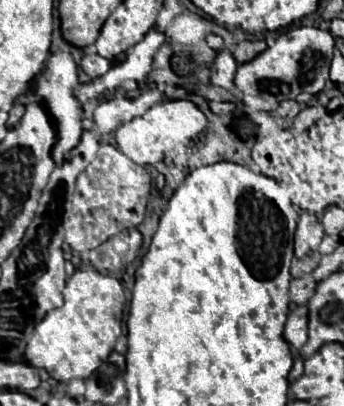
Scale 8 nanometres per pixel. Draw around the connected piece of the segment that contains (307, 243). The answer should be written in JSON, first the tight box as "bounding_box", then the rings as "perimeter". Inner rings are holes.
{"bounding_box":[296,212,324,256],"perimeter":[[[302,212],[296,230],[296,256],[306,256],[308,252],[316,250],[322,238],[324,238],[324,228],[320,220],[310,212]]]}

